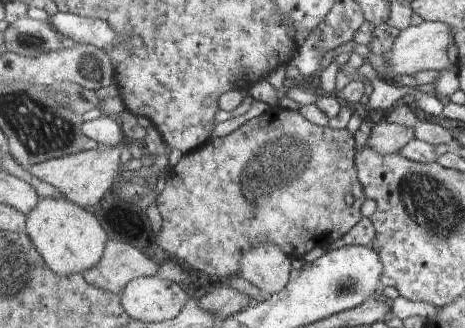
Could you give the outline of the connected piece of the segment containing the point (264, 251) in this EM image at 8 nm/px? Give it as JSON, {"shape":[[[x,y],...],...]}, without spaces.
{"shape":[[[261,243],[241,260],[239,276],[267,296],[282,292],[291,279],[292,258],[274,243]]]}

